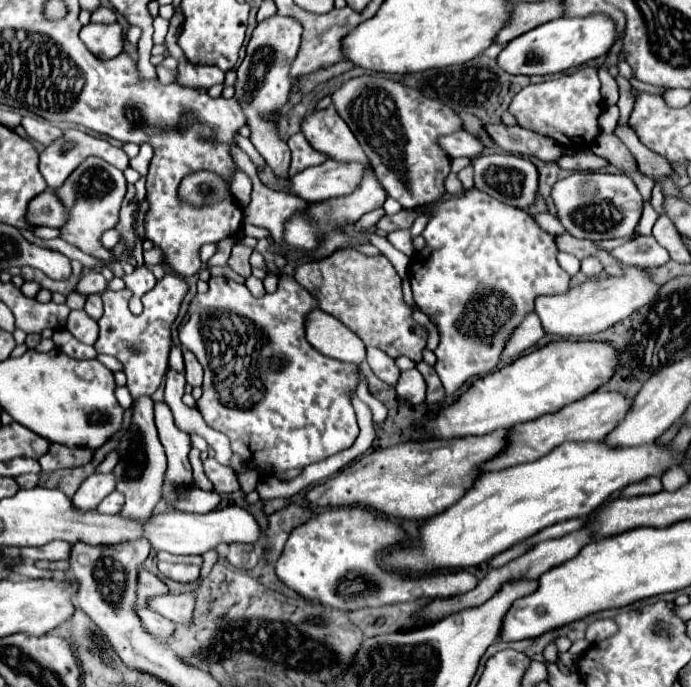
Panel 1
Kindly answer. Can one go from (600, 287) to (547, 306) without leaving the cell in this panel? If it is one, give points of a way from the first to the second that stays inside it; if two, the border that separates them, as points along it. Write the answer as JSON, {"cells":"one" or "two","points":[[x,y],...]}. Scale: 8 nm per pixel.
{"cells":"one","points":[[573,301]]}

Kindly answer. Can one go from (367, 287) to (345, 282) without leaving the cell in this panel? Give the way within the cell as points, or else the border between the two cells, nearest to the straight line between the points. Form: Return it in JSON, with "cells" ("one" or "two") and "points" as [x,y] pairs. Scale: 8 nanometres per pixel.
{"cells":"one","points":[[355,292]]}

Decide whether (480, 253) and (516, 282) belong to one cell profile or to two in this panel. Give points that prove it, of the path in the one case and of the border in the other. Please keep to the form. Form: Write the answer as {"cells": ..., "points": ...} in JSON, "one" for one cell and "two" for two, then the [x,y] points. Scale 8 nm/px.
{"cells":"one","points":[[516,280]]}

